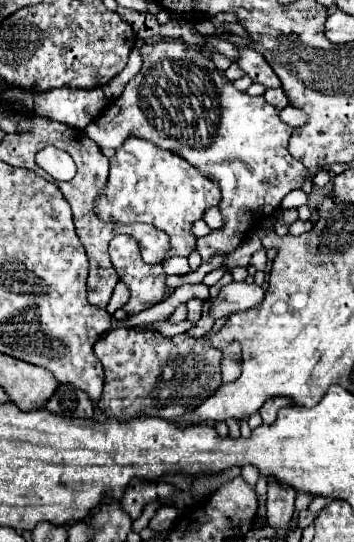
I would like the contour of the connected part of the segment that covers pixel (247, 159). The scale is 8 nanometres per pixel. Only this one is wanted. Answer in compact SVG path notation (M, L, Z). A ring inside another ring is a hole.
M155 41L145 43L139 49L143 57L141 71L125 85L125 91L119 99L111 101L107 109L85 127L89 139L93 139L99 147L121 147L121 143L129 135L137 135L147 139L167 151L173 151L187 159L193 167L207 173L221 185L223 197L219 203L219 211L225 219L225 227L211 231L207 237L197 239L197 251L205 263L215 255L227 255L235 251L245 237L259 223L259 217L269 209L277 209L281 199L303 185L307 177L307 169L289 155L287 143L293 133L293 127L281 121L279 111L269 105L263 97L251 97L245 91L237 91L233 83L219 71L211 59L207 59L199 49L185 45L183 41Z

